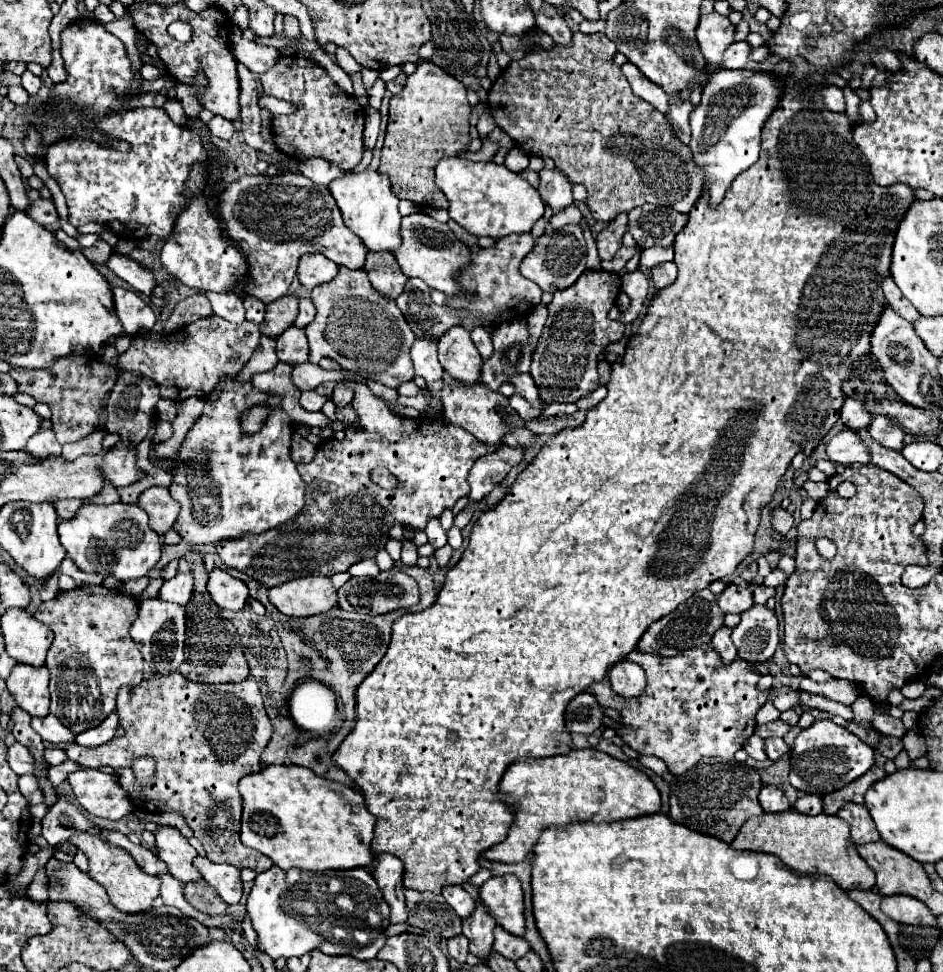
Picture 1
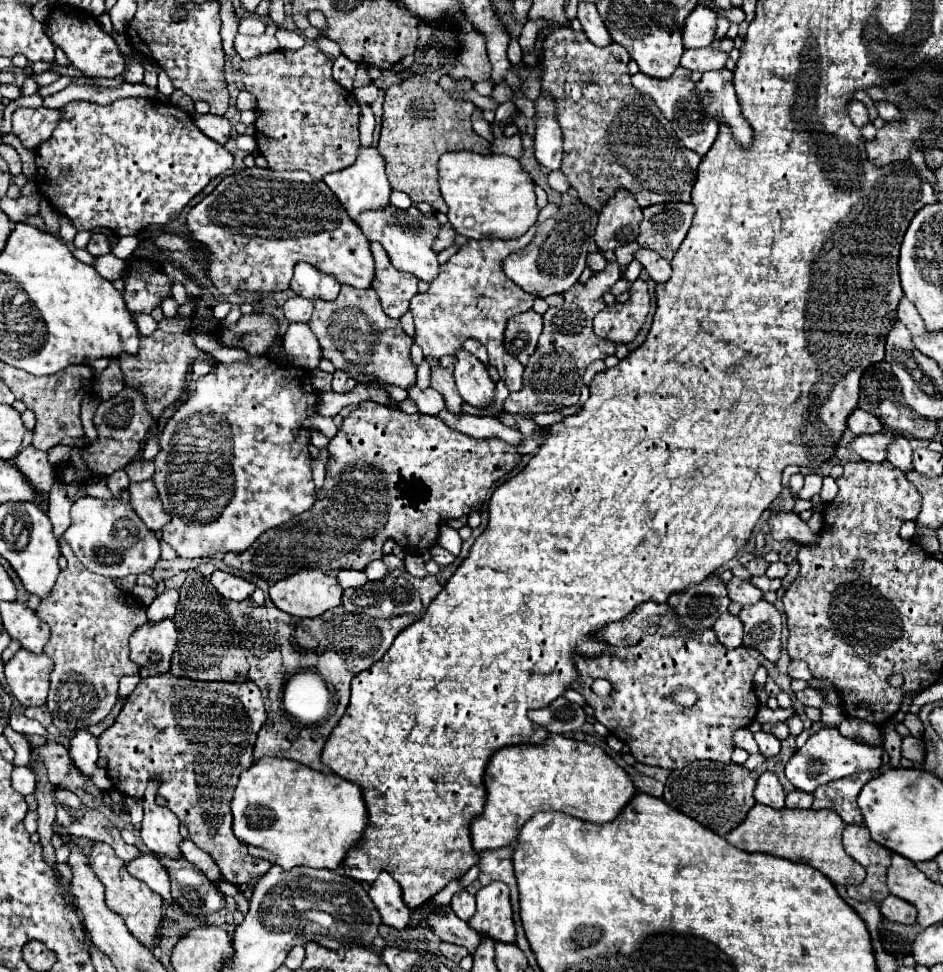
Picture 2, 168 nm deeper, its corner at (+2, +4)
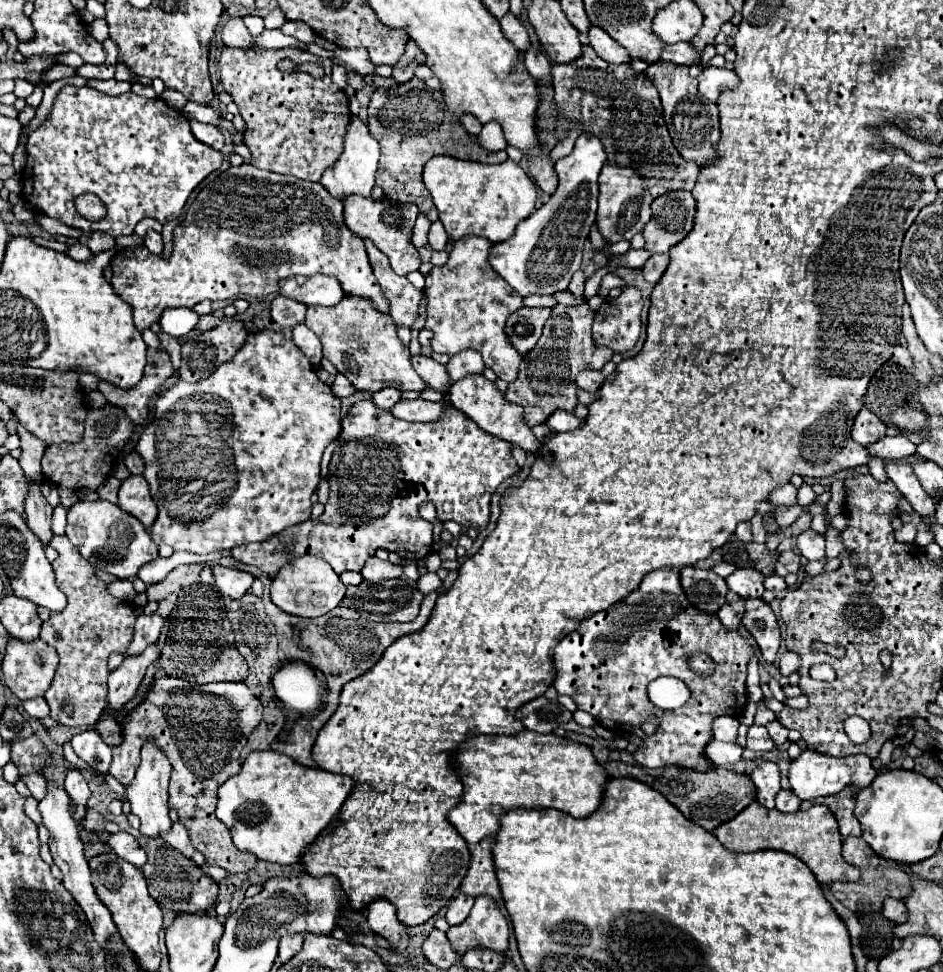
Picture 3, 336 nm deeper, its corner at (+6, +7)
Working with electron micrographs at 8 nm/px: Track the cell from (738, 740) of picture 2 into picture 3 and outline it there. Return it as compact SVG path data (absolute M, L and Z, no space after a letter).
M722 716L714 720L714 738L722 742L738 742L738 718L734 716Z

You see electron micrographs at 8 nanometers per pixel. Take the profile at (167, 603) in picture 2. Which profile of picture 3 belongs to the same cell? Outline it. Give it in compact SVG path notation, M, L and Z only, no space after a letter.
M154 612L154 614L140 614L136 618L134 640L130 642L130 652L126 652L126 654L130 654L130 656L132 654L140 654L148 644L156 642L164 624L166 624L166 618L160 616L158 612Z

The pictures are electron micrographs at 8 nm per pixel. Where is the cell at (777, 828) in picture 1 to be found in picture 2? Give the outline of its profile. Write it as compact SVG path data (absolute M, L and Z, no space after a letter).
M754 805L748 811L748 817L738 825L726 839L748 853L770 853L794 863L806 863L820 873L824 873L834 885L860 885L866 877L864 867L850 859L842 847L844 821L838 819L836 811L798 811L798 809L770 809L766 805Z

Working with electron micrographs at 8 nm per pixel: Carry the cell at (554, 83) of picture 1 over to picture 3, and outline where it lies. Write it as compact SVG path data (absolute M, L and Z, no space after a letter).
M582 46L582 56L578 56L576 60L568 64L554 64L554 102L556 128L560 130L560 136L556 136L558 142L564 142L572 128L582 126L584 134L594 134L600 138L606 152L606 164L632 168L646 182L652 198L658 198L670 190L694 188L694 182L700 172L698 164L684 160L674 148L668 128L664 124L664 112L656 88L644 74L634 72L630 64L610 64L602 60L590 46Z

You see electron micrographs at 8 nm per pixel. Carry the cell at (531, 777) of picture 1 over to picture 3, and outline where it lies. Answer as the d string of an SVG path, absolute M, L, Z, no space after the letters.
M532 730L512 736L474 736L462 742L456 750L456 774L464 784L464 798L452 812L448 812L448 820L468 844L478 844L478 840L486 836L496 836L502 816L514 808L556 808L574 818L586 818L600 808L606 782L610 782L608 772L598 764L590 746Z

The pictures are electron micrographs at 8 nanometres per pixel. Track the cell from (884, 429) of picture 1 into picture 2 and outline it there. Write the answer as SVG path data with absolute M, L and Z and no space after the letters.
M896 435L894 443L888 447L888 461L890 461L896 469L900 469L900 471L904 471L904 473L914 469L914 467L912 467L912 447L910 447L910 443L908 443L906 437Z

